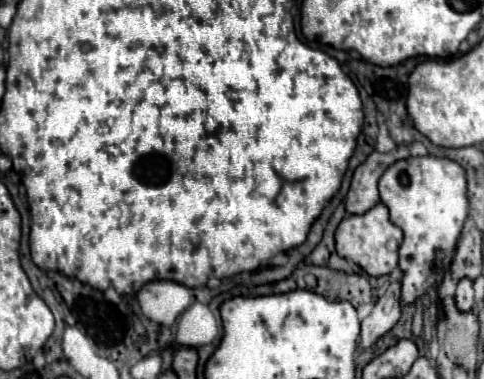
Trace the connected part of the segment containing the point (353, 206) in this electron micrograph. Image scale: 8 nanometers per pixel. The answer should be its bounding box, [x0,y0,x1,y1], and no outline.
[345,145,409,213]

